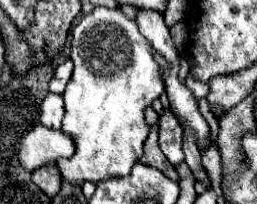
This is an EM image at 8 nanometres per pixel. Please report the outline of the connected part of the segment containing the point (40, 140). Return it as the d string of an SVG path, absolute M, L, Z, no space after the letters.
M37 125L23 135L17 159L25 171L35 171L59 157L71 157L73 153L75 145L69 135Z

